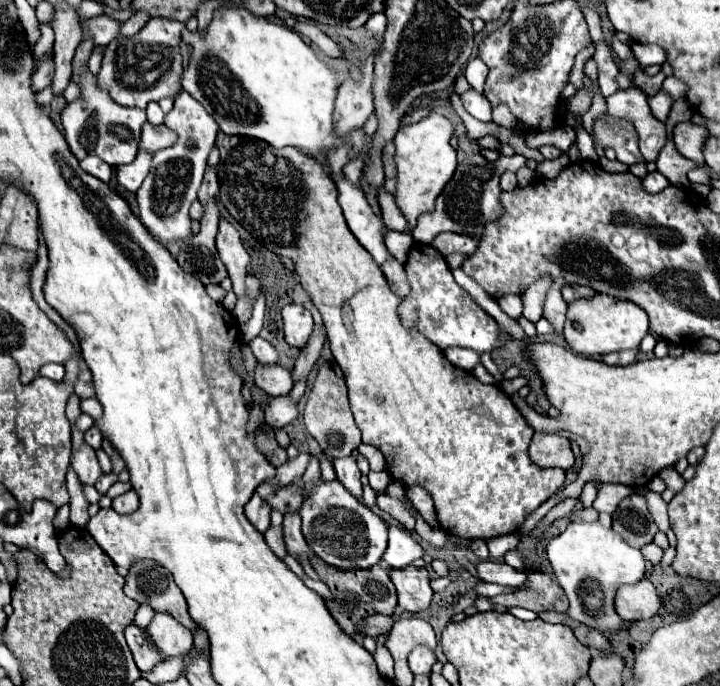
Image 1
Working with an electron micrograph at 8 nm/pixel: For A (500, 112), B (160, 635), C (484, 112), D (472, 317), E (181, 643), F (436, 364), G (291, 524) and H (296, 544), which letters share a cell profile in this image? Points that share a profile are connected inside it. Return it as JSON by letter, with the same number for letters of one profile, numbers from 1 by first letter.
{"A":1,"B":2,"C":3,"D":4,"E":2,"F":5,"G":6,"H":6}

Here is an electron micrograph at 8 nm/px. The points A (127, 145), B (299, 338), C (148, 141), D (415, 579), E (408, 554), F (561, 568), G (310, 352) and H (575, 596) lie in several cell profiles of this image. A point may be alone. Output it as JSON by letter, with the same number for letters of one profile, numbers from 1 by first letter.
{"A":1,"B":2,"C":3,"D":4,"E":5,"F":6,"G":7,"H":6}

